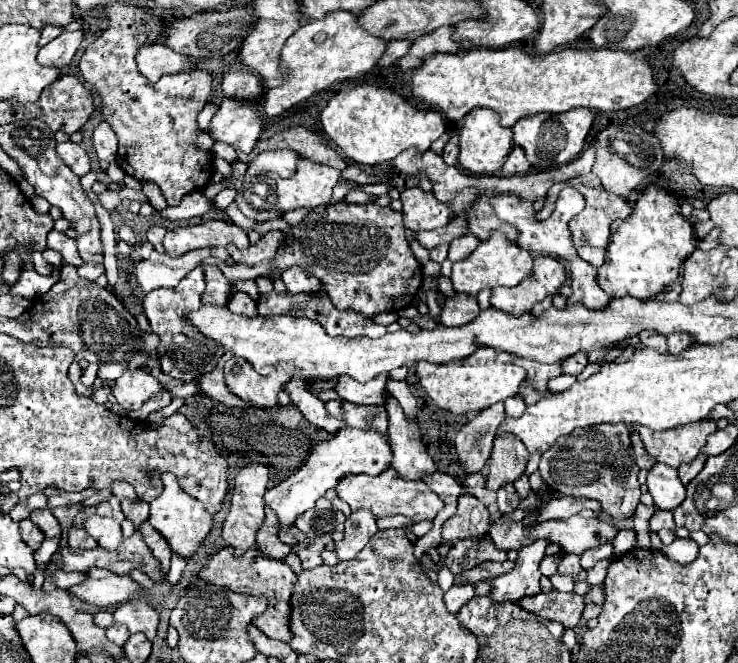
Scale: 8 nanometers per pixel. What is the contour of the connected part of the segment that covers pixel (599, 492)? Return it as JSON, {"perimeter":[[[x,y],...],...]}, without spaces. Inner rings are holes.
{"perimeter":[[[599,424],[595,428],[575,430],[575,432],[571,432],[571,436],[561,436],[553,448],[543,452],[541,462],[539,462],[539,474],[551,492],[559,492],[561,496],[575,496],[575,498],[583,496],[583,498],[597,500],[605,514],[609,514],[615,520],[625,520],[635,514],[635,508],[637,508],[639,496],[641,496],[639,482],[637,482],[639,468],[633,458],[633,448],[631,448],[629,436],[631,436],[631,432],[625,424],[613,424],[613,426]]]}

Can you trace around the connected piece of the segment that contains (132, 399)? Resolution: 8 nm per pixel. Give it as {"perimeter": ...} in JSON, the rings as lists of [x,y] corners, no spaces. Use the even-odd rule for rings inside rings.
{"perimeter":[[[143,368],[127,370],[117,380],[113,396],[125,410],[137,410],[145,400],[161,392],[161,384]]]}

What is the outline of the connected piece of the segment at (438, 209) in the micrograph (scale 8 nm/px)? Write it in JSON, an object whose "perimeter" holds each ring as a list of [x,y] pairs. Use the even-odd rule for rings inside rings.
{"perimeter":[[[419,186],[407,188],[401,192],[403,202],[403,222],[405,228],[417,230],[435,230],[447,226],[451,220],[449,208],[435,198],[433,192],[425,192]]]}

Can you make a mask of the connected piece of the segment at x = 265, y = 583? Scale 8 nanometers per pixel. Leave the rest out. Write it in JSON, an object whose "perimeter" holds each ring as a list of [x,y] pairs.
{"perimeter":[[[251,546],[243,556],[233,556],[231,548],[223,548],[221,552],[217,552],[215,556],[209,558],[209,562],[201,568],[199,576],[205,582],[229,588],[229,590],[239,592],[239,594],[265,596],[267,602],[269,602],[269,608],[265,610],[265,614],[255,618],[253,624],[275,640],[281,640],[281,642],[291,640],[293,634],[291,634],[291,628],[289,628],[289,614],[291,614],[289,600],[291,600],[291,588],[293,588],[297,576],[293,574],[293,570],[283,560],[273,560],[273,558],[263,556],[257,546]]]}

